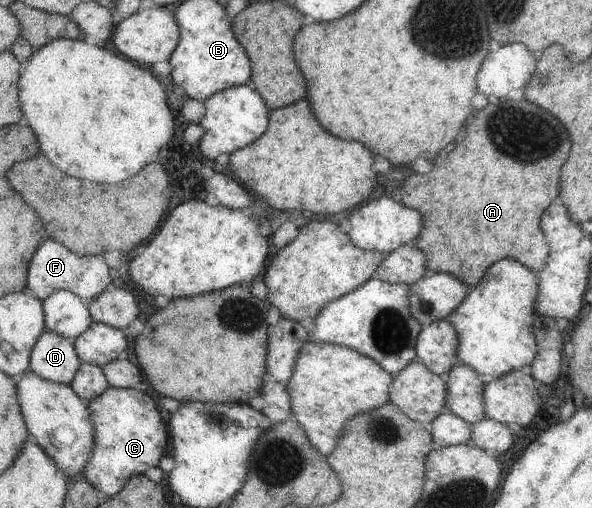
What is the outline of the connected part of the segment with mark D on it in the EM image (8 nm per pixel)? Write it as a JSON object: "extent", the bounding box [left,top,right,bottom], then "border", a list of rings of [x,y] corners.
{"extent":[31,329,82,385],"border":[[[48,329],[40,336],[31,355],[32,372],[61,384],[71,385],[82,365],[75,342]]]}

